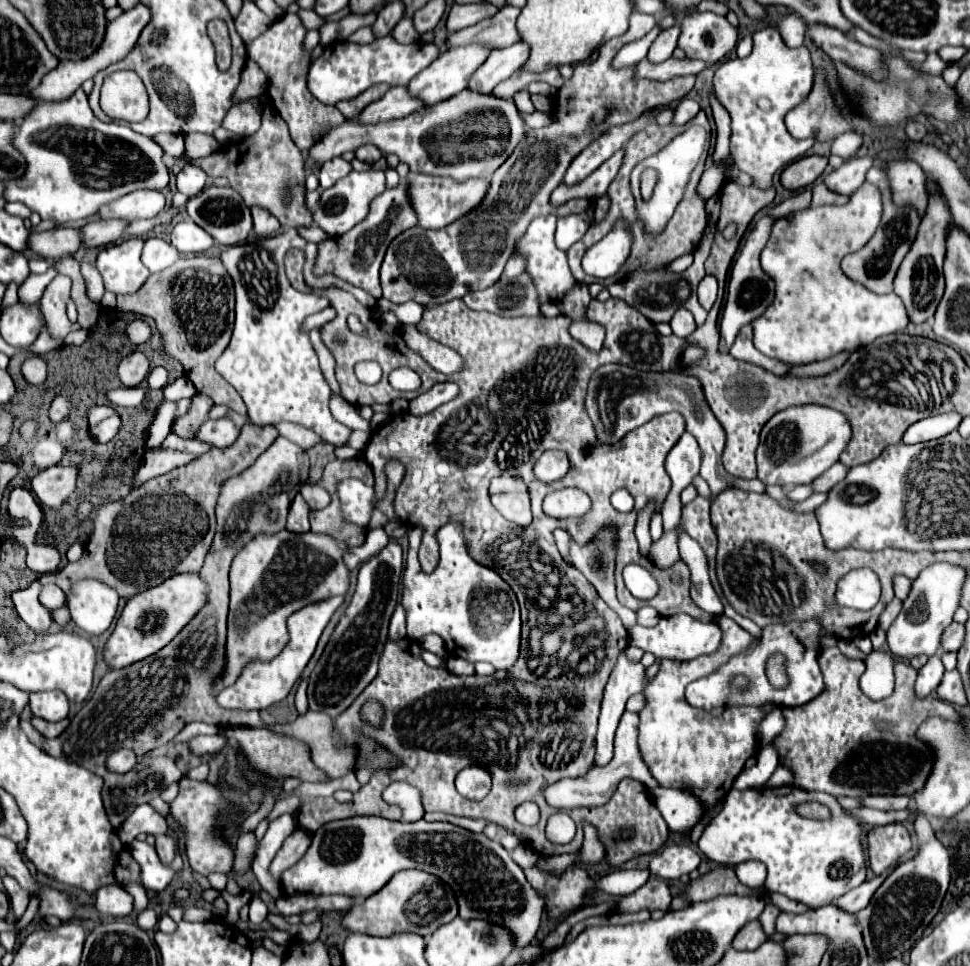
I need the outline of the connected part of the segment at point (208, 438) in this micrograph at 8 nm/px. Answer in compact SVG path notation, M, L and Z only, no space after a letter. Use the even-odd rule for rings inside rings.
M223 417L223 419L205 421L195 435L197 435L197 439L211 443L215 447L229 447L239 437L239 429L229 417Z

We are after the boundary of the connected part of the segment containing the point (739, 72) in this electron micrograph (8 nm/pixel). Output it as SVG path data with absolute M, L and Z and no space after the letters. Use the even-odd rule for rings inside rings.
M773 27L753 33L753 51L749 57L727 59L719 65L713 79L713 91L721 105L731 115L731 155L737 169L749 173L755 185L767 189L772 186L773 175L805 155L815 139L793 139L785 129L785 115L801 105L813 89L813 65L809 49L785 47L781 35Z

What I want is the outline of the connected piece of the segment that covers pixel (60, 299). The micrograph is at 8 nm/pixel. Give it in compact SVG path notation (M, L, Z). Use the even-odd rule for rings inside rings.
M57 275L47 285L47 289L39 301L39 309L41 309L43 317L47 319L51 335L59 337L59 339L65 339L69 333L81 329L77 323L71 323L67 319L65 305L69 301L69 293L71 293L71 279L65 275Z

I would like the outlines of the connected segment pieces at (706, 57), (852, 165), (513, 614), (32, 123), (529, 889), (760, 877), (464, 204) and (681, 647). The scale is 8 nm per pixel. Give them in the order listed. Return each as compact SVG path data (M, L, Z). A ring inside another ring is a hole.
M713 11L681 17L679 47L689 59L717 63L735 47L737 39L737 29Z
M871 157L849 159L839 169L831 171L825 177L825 185L841 195L851 195L855 189L859 189L859 185L863 185L865 173L871 169L871 165L873 165Z
M449 521L437 531L440 558L439 565L431 575L423 573L417 561L421 529L417 525L411 525L407 529L407 537L409 537L409 555L407 555L407 567L403 571L403 597L401 597L401 605L407 611L407 635L425 637L427 633L437 633L445 641L445 649L449 655L463 657L471 663L487 661L495 669L509 669L519 657L519 635L521 635L519 603L511 587L493 569L477 563L469 555L467 541L463 537L463 525L459 521Z
M77 89L69 99L63 101L41 101L17 129L15 147L27 161L27 173L21 181L5 183L5 199L25 203L31 211L39 213L41 219L53 219L57 223L87 219L93 217L101 205L113 201L115 197L123 197L137 189L163 191L169 185L169 169L163 163L165 151L153 139L135 133L127 125L99 121L93 115L83 89Z
M353 817L331 821L313 833L311 847L291 869L283 871L281 885L287 895L343 893L367 899L403 869L427 871L445 881L457 897L461 919L485 919L499 915L499 925L511 933L513 947L523 949L539 929L543 895L525 879L521 867L505 847L451 823L403 823L381 817Z
M745 861L745 863L739 863L735 867L735 873L739 877L739 881L747 887L761 887L765 883L765 865L759 863L759 861Z
M409 173L407 181L411 185L411 203L415 205L415 213L419 213L419 225L423 229L443 229L461 219L463 215L475 211L483 203L491 185L489 179L455 181L451 177L431 177L421 173Z
M673 615L673 617L661 617L661 621L655 627L641 627L629 631L629 645L639 647L643 651L653 653L659 659L675 659L675 661L693 661L701 655L713 655L717 653L721 643L721 629L717 623L699 623L697 619L689 615Z

